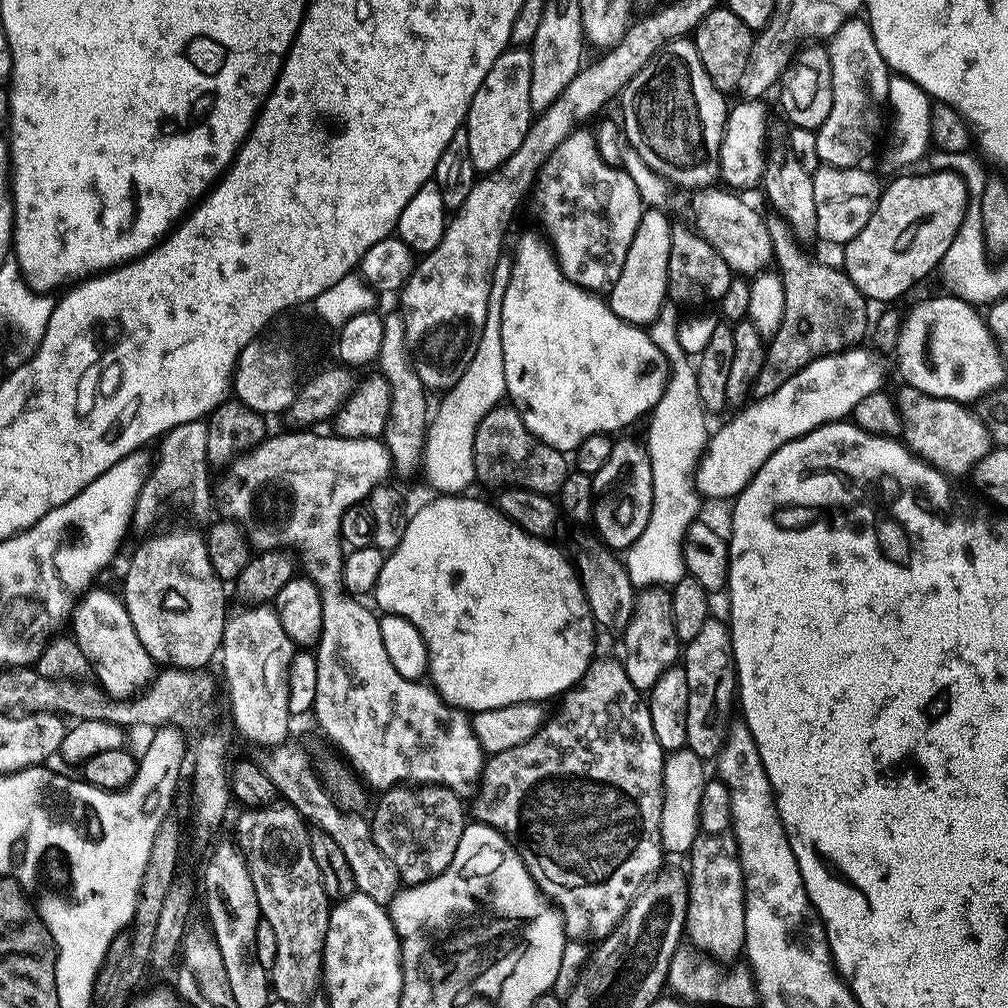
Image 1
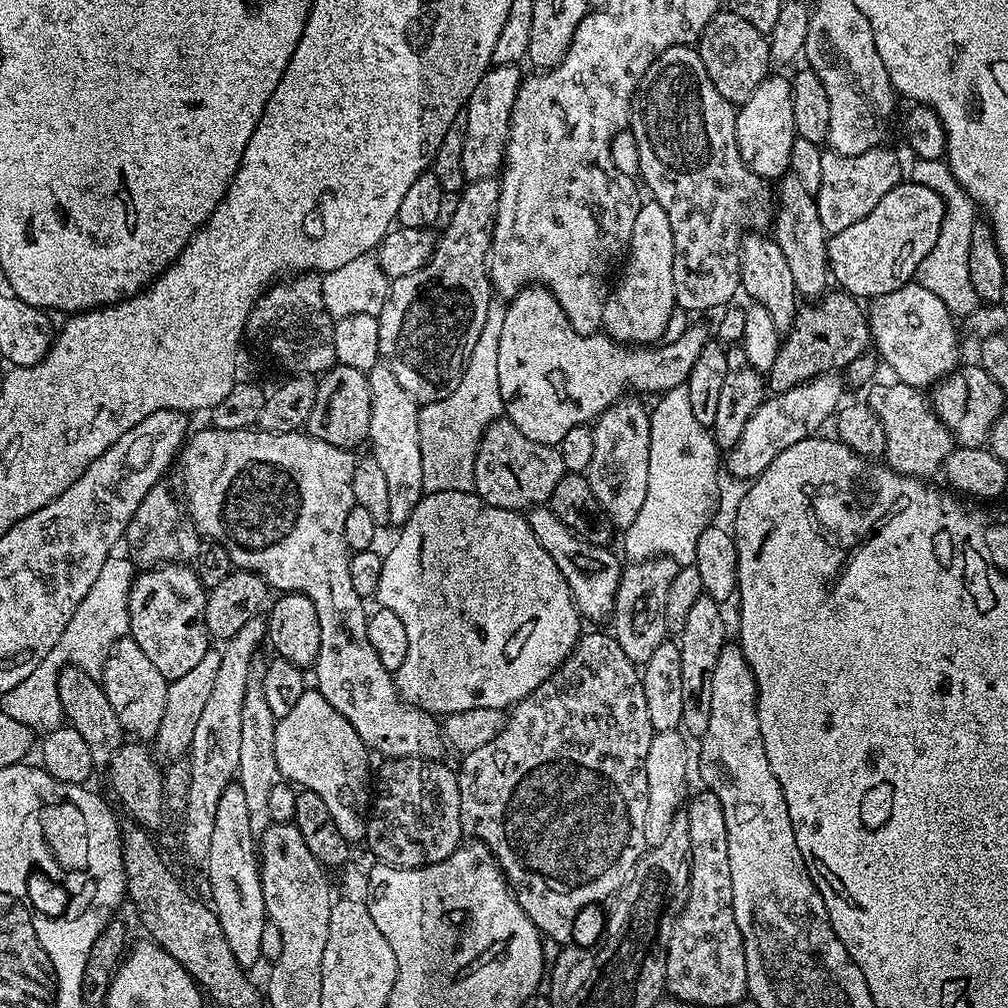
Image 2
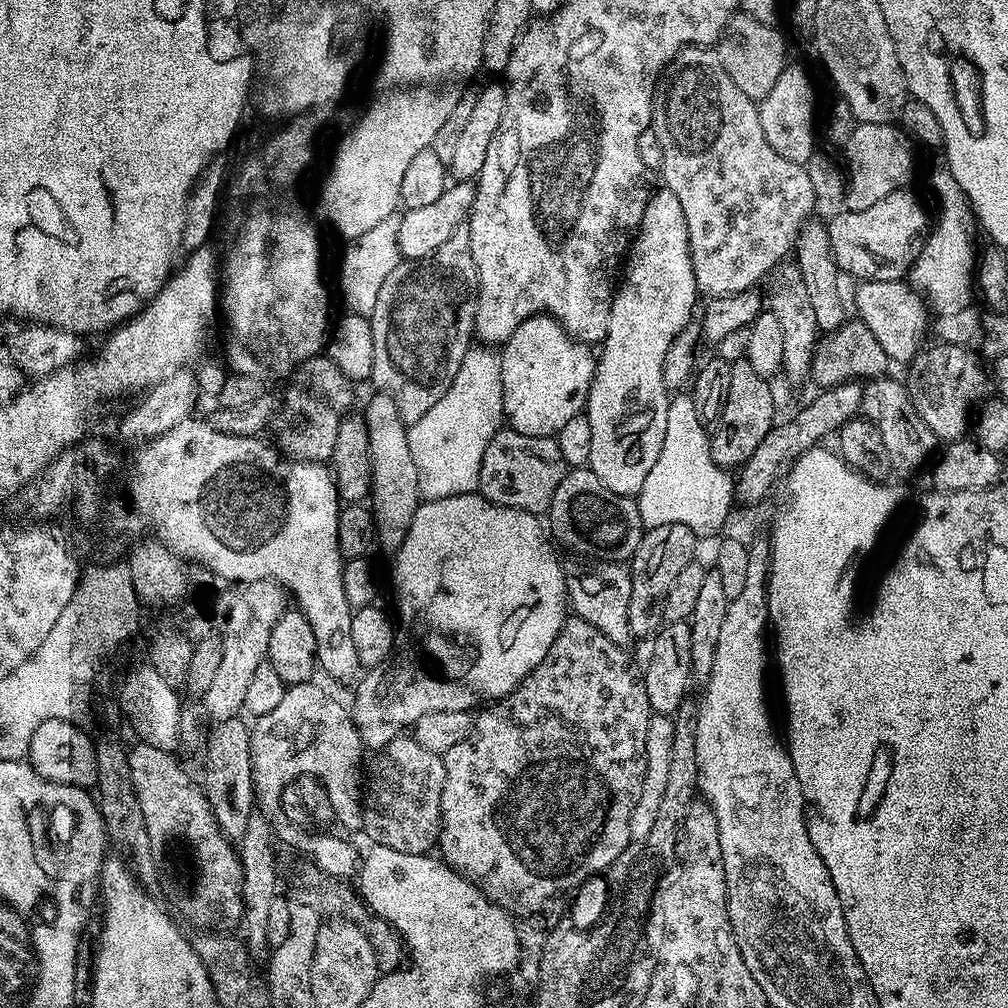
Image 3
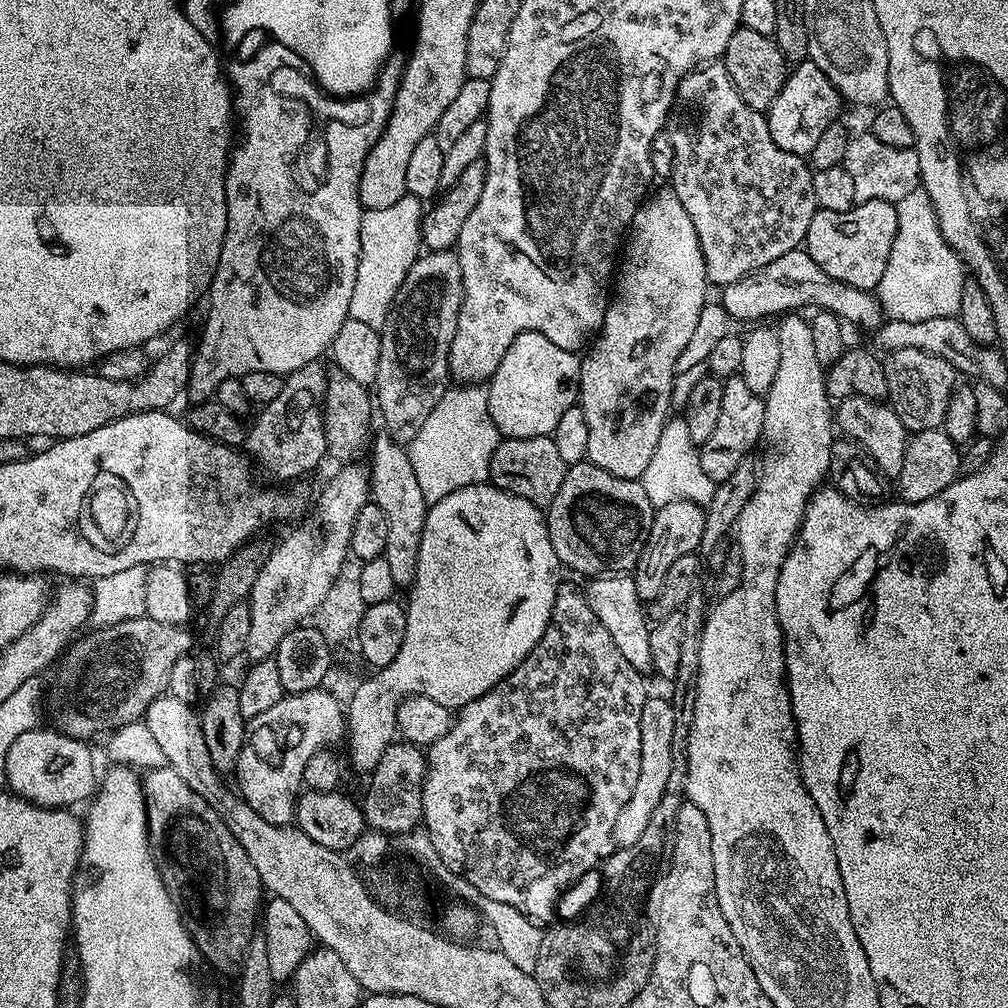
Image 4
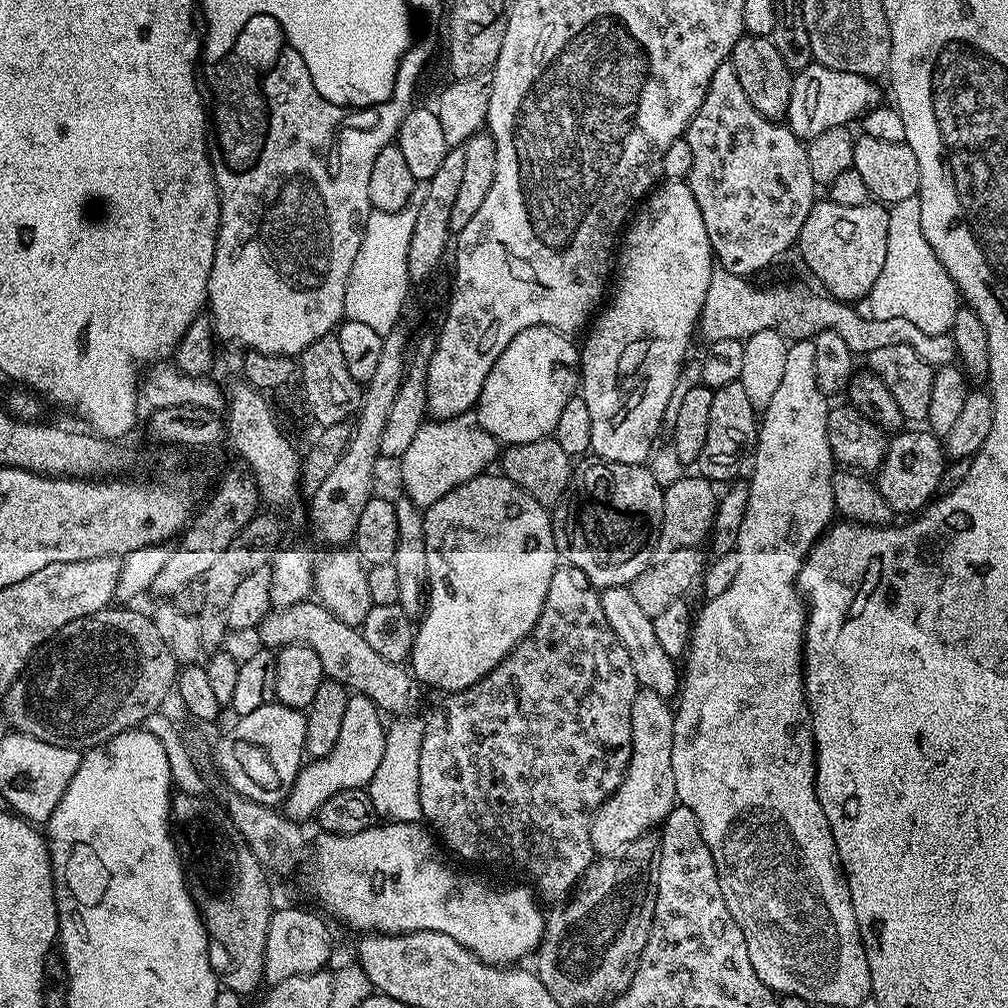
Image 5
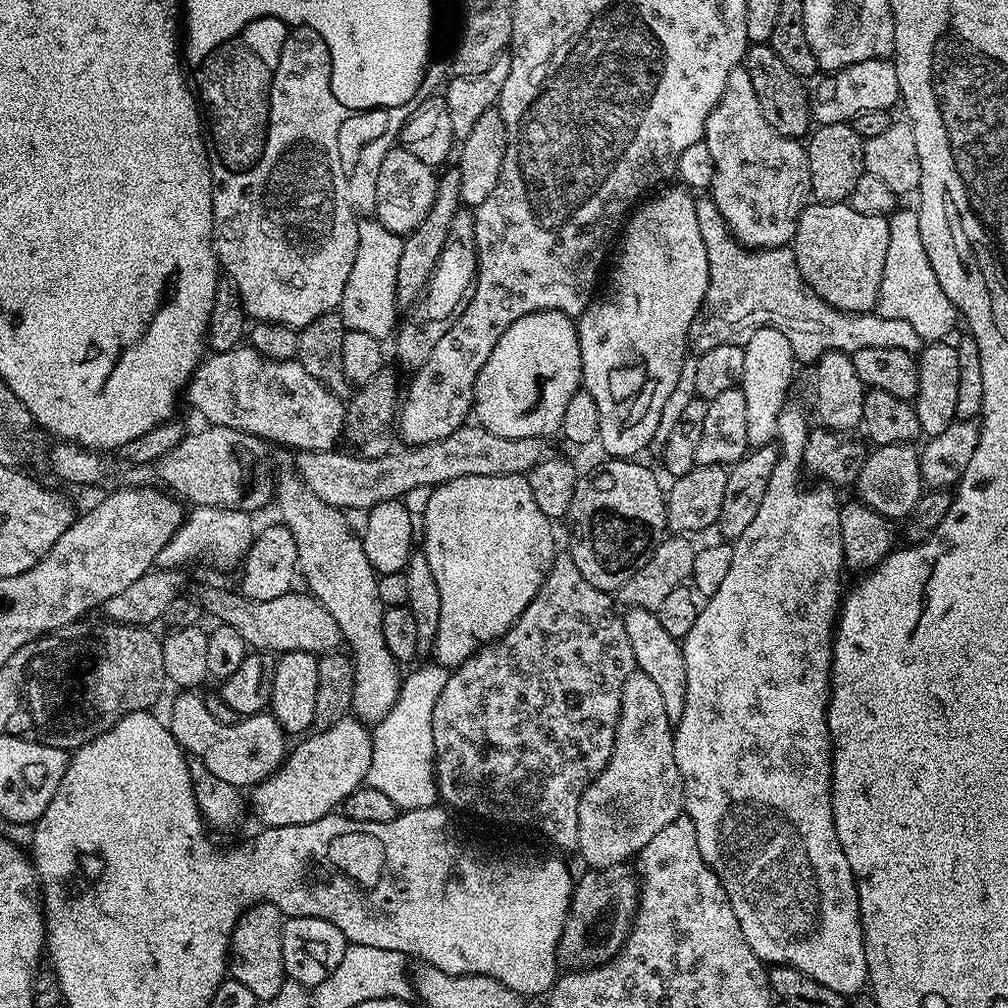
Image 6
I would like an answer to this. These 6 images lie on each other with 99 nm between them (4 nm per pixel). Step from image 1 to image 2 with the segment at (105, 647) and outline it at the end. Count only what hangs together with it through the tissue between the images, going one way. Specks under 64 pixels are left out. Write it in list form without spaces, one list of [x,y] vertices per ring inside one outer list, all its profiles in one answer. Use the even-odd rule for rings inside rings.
[[[125,638],[113,646],[104,663],[102,685],[125,733],[132,735],[133,732],[136,735],[133,737],[140,742],[151,741],[158,734],[158,726],[162,726],[169,681],[164,680],[150,658],[138,650],[138,642]]]

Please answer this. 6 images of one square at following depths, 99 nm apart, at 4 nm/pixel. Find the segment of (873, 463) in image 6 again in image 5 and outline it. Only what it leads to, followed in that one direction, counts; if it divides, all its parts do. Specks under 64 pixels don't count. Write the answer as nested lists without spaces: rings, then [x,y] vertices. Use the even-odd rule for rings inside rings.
[[[930,430],[908,431],[897,431],[893,435],[896,437],[887,441],[884,460],[874,476],[877,490],[896,514],[919,513],[937,495],[936,487],[944,476],[944,464],[946,465],[941,437],[935,436]]]

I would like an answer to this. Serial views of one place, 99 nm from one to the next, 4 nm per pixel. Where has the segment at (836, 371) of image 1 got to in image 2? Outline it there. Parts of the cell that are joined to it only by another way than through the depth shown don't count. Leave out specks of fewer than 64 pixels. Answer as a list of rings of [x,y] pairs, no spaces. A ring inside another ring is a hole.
[[[836,374],[815,376],[804,384],[794,386],[785,392],[769,395],[758,410],[754,410],[754,418],[746,422],[746,430],[742,430],[742,438],[733,448],[727,449],[726,468],[743,482],[760,476],[782,454],[782,450],[790,450],[794,442],[802,442],[808,437],[817,435],[824,423],[831,421],[841,407],[840,395],[846,392],[841,377]]]

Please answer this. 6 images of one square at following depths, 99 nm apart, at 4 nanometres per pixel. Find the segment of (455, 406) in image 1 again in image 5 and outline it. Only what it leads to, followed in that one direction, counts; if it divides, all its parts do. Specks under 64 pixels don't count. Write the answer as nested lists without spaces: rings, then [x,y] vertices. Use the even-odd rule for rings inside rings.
[[[475,411],[464,412],[454,418],[429,419],[414,434],[406,454],[399,457],[400,480],[404,483],[403,495],[417,508],[434,506],[438,498],[446,498],[450,490],[470,482],[470,478],[487,473],[497,463],[498,441],[478,422]]]

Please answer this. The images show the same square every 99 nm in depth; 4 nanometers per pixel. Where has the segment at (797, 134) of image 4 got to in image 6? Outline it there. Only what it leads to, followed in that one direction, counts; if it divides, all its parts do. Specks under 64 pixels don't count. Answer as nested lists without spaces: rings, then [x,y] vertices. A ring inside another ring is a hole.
[[[888,58],[858,62],[835,74],[817,74],[811,77],[807,89],[808,105],[817,125],[851,122],[858,114],[866,114],[866,110],[892,110],[902,100],[898,70],[895,63]]]

